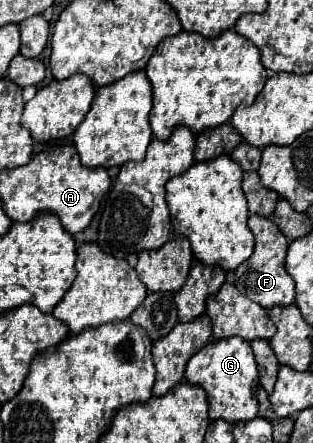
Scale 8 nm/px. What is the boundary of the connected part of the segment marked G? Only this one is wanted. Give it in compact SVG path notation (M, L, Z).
M234 336L230 340L214 340L212 344L206 344L198 356L190 358L184 380L192 386L200 386L208 394L210 420L226 420L236 424L258 418L258 402L254 396L254 388L258 384L258 366L246 340L238 340Z

